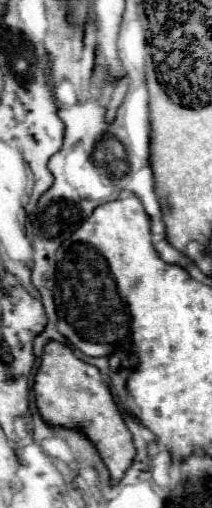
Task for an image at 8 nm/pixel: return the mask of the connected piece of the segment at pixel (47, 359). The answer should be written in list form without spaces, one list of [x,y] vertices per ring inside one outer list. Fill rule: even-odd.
[[[53,340],[45,344],[39,370],[33,384],[35,404],[41,418],[57,426],[81,426],[81,432],[93,440],[103,464],[111,474],[111,484],[119,484],[127,468],[135,458],[135,448],[131,442],[131,432],[127,430],[119,410],[115,408],[113,396],[99,376],[99,370],[91,364],[79,360],[69,346]]]

